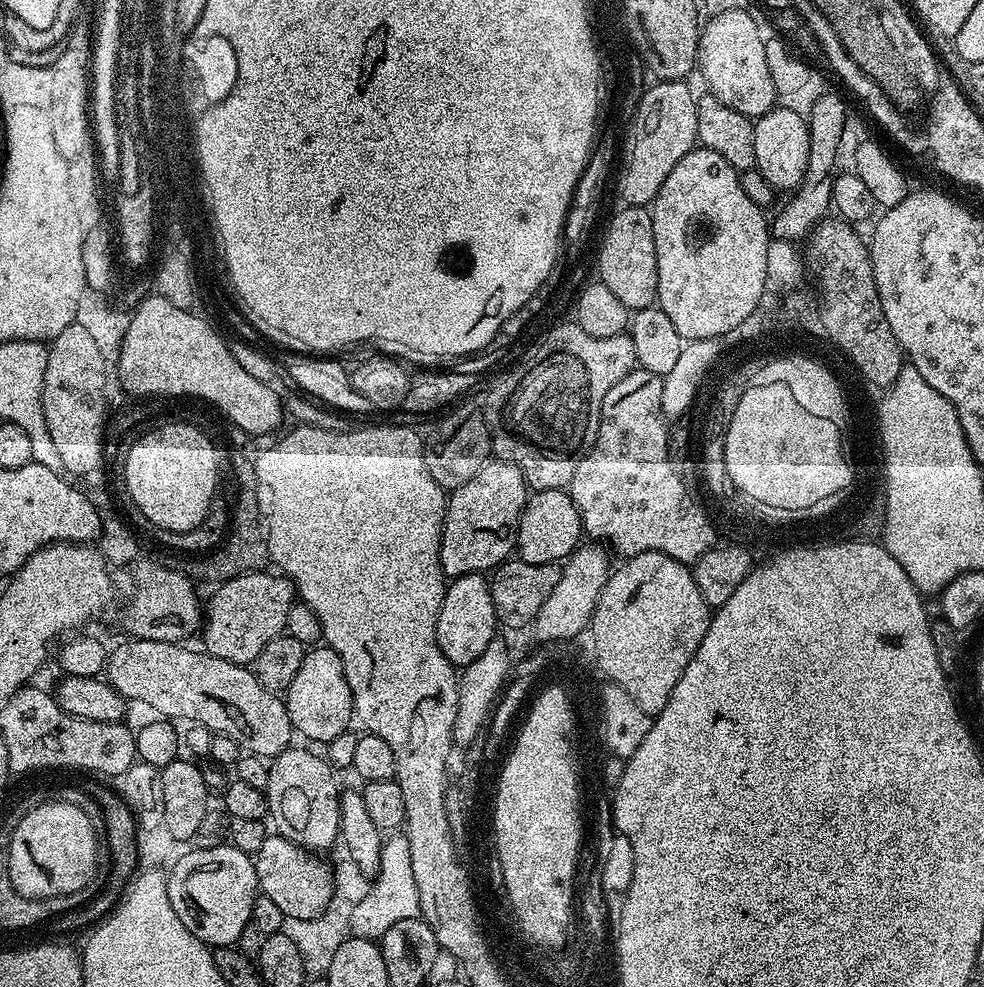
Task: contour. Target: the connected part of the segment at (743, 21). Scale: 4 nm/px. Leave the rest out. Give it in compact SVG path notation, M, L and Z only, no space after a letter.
M743 7L707 17L698 51L698 72L708 83L707 91L731 111L749 118L766 114L777 103L778 95L766 64L765 37L760 37L755 20Z

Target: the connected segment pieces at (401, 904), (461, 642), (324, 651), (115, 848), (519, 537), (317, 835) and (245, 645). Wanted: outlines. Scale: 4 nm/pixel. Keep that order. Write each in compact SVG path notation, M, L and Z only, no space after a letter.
M402 832L389 836L383 841L379 870L371 881L369 892L352 912L350 932L358 937L378 940L395 923L420 916L421 903L418 901L408 837Z
M479 572L455 577L444 589L444 601L438 614L436 637L442 654L446 654L453 666L463 670L490 645L497 635L496 628L498 621L492 601L491 583Z
M316 646L305 651L302 666L294 674L286 693L288 717L293 729L305 736L305 741L327 742L338 738L338 734L349 731L353 723L352 695L342 670L342 658L327 646Z
M96 784L90 788L93 801L101 807L102 818L105 824L105 836L103 843L108 844L112 851L112 873L109 874L109 884L105 886L104 892L93 895L75 912L65 912L63 916L55 917L54 924L60 932L76 932L79 928L84 928L87 924L103 921L109 912L115 909L118 901L123 897L126 891L126 885L133 879L134 871L132 867L137 866L138 857L136 852L136 833L137 823L132 817L132 811L126 806L126 802L120 797L119 791L107 788L104 784Z
M565 489L533 491L515 533L519 559L531 564L554 564L571 556L581 543L580 512Z
M290 746L285 752L281 752L268 764L268 786L266 799L268 812L276 815L275 831L288 840L292 840L300 848L307 848L309 852L324 854L324 851L338 840L340 830L340 796L341 785L336 785L337 773L323 755L316 755L307 747L296 748Z
M271 571L247 572L233 580L223 581L212 597L206 600L203 613L203 651L235 664L251 665L266 650L266 642L286 629L286 618L298 593L291 580L283 574L271 576Z

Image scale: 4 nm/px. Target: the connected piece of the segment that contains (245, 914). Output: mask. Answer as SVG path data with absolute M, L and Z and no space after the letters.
M231 846L212 849L196 848L191 851L184 857L181 855L167 873L170 906L174 906L174 914L182 918L182 926L186 926L186 930L190 930L190 934L197 936L202 943L209 946L235 945L236 939L252 919L252 907L258 895L253 857Z

